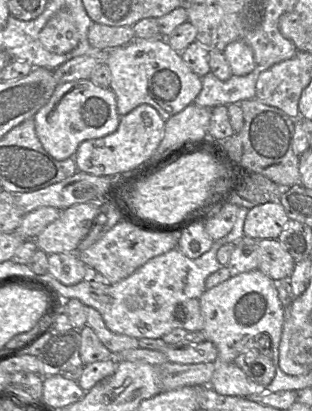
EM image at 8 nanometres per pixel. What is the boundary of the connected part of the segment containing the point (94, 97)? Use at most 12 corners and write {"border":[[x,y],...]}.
{"border":[[59,84],[33,118],[58,161],[119,125],[115,94]]}

